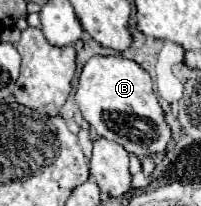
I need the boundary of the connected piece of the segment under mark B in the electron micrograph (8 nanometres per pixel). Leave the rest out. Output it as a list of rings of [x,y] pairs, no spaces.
[[[91,57],[81,71],[75,99],[81,115],[99,137],[123,145],[127,153],[139,159],[165,153],[171,143],[171,127],[153,93],[151,77],[145,69],[139,69],[135,61],[123,57]]]

